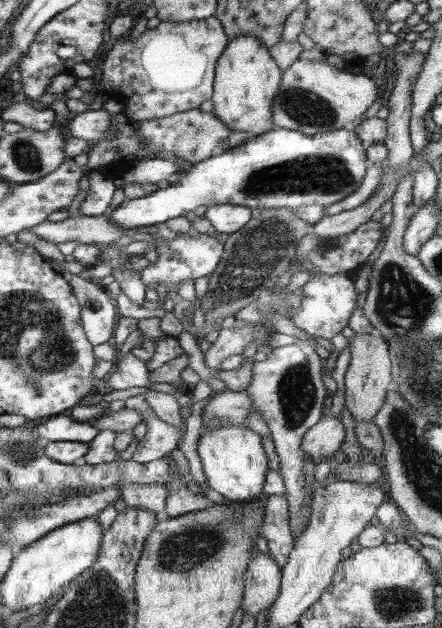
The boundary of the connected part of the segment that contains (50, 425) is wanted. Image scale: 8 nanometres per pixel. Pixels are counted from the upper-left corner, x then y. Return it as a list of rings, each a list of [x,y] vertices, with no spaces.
[[[52,416],[32,424],[36,434],[49,441],[79,442],[89,444],[99,433],[90,422],[78,422],[70,416]]]

